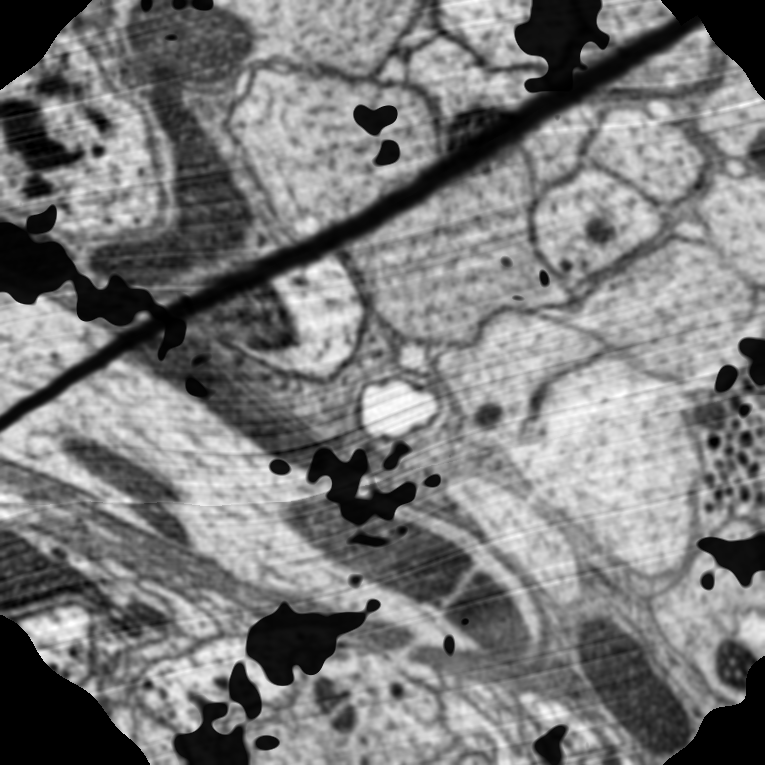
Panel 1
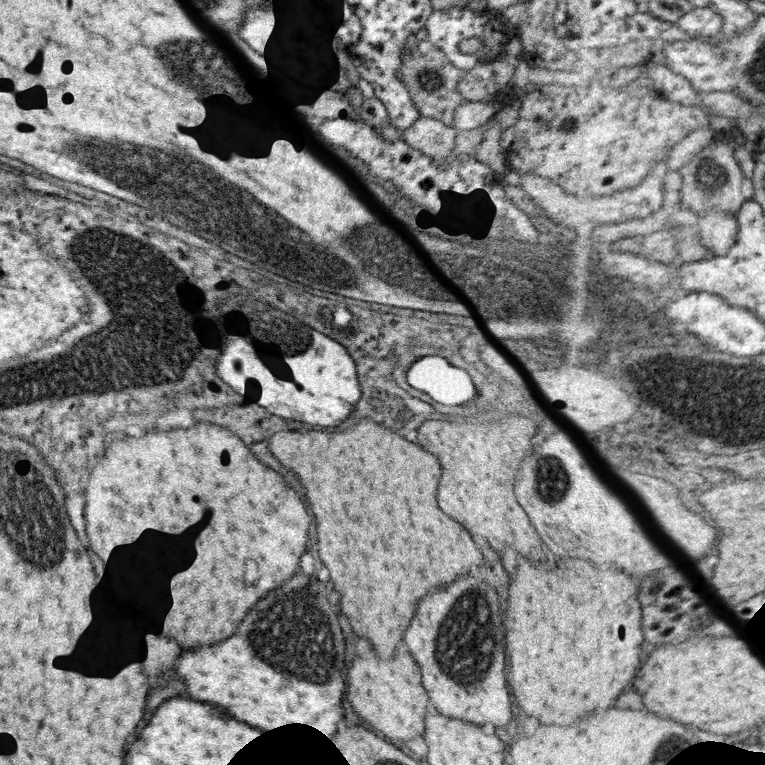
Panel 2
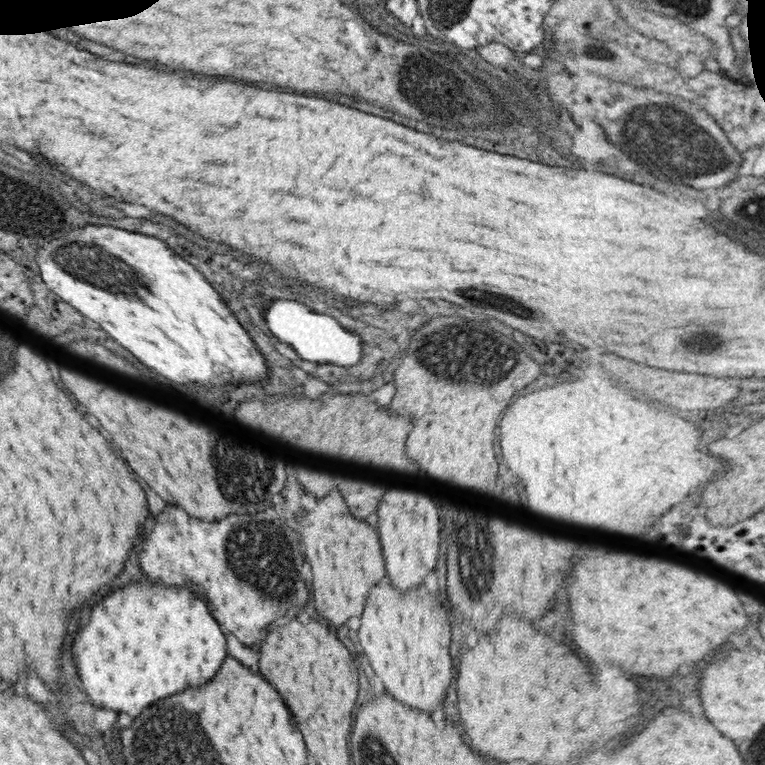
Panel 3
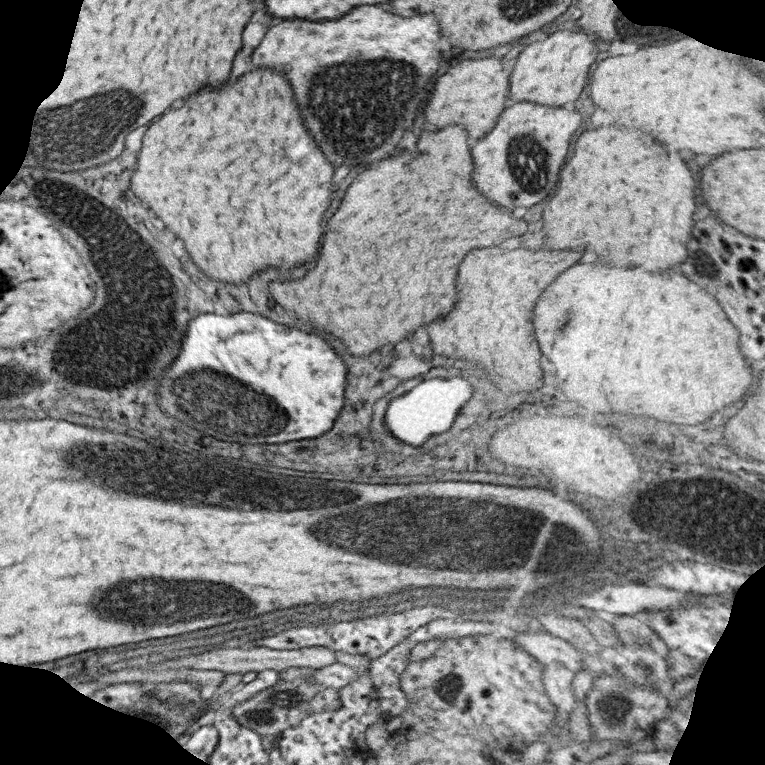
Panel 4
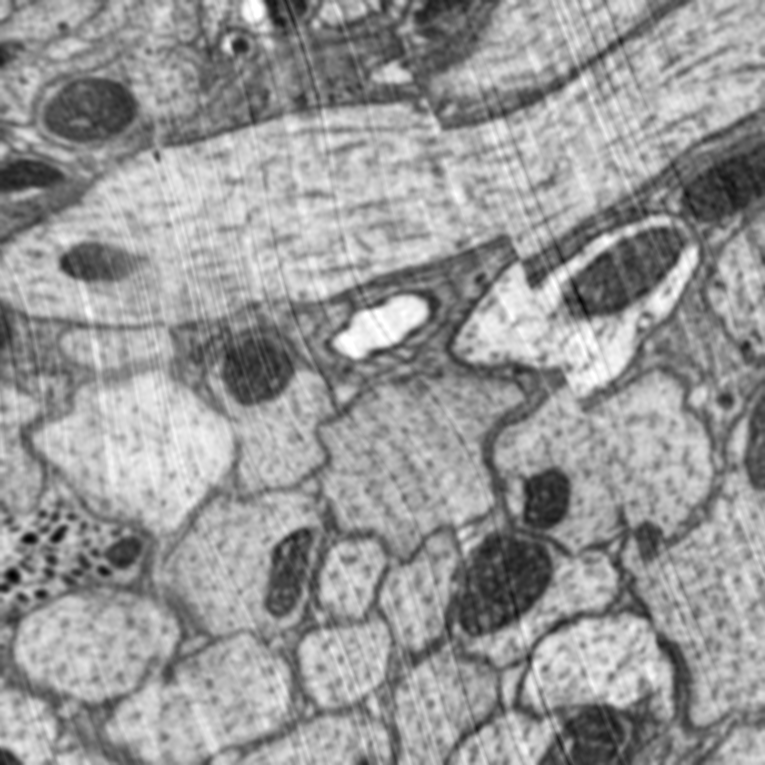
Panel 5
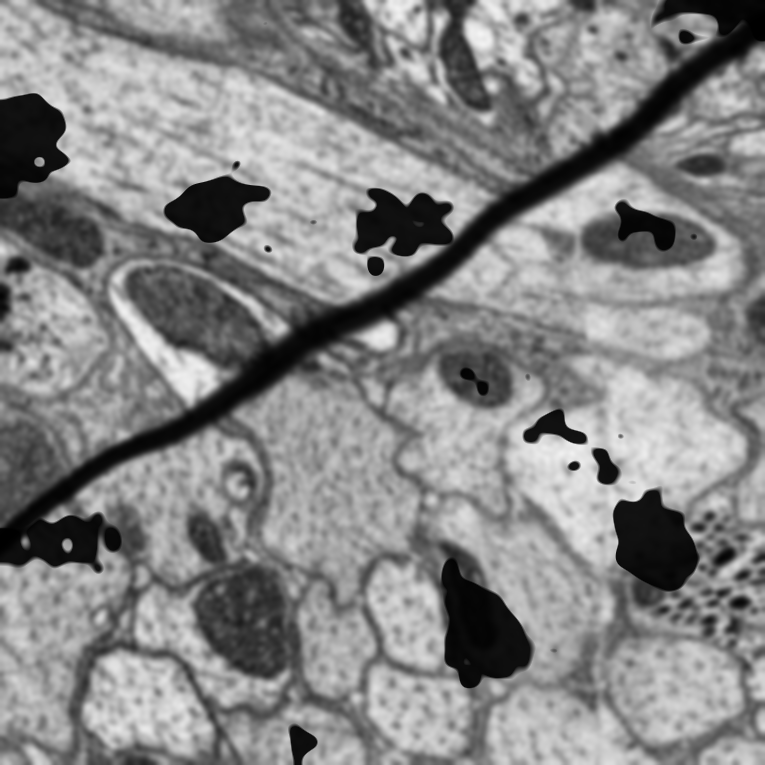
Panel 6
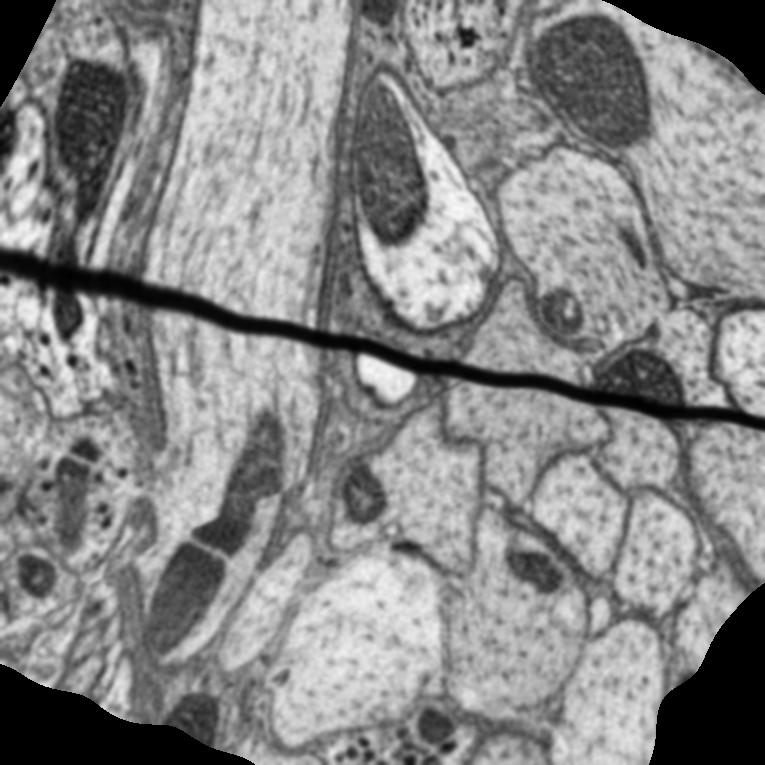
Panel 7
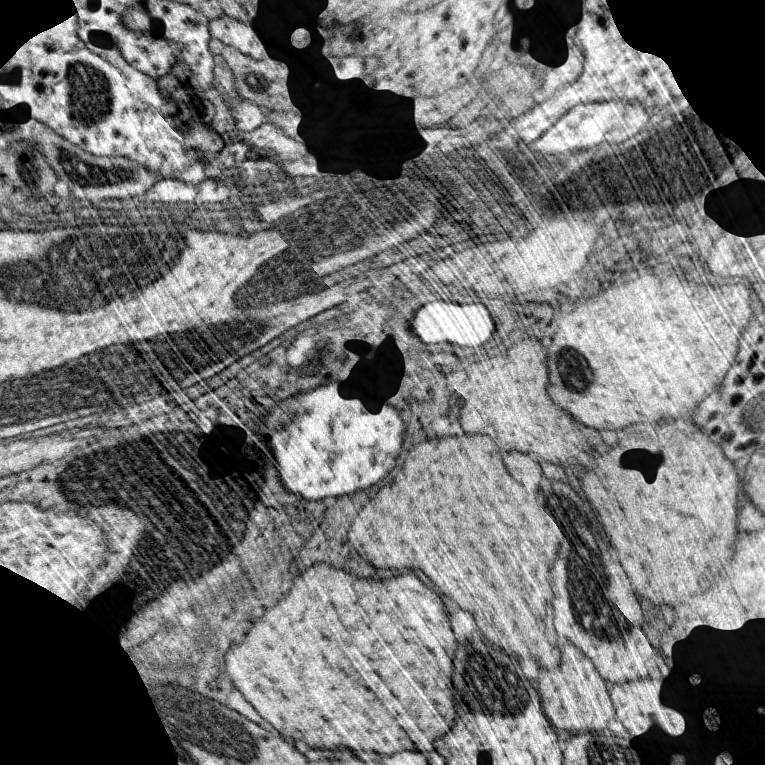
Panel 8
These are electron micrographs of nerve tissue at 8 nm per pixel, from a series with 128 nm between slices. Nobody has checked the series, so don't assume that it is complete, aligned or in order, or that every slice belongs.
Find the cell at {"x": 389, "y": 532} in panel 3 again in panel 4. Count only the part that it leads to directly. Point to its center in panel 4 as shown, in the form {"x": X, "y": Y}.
{"x": 520, "y": 161}

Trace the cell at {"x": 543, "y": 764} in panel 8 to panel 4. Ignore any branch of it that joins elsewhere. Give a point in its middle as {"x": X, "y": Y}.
{"x": 355, "y": 73}

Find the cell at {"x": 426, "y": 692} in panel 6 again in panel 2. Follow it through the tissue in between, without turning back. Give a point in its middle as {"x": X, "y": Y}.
{"x": 474, "y": 764}

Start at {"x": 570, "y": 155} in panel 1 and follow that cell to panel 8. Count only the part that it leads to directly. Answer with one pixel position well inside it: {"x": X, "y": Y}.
{"x": 581, "y": 697}

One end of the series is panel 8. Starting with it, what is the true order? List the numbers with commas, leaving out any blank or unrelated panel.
8, 2, 4, 1, 7, 6, 5, 3

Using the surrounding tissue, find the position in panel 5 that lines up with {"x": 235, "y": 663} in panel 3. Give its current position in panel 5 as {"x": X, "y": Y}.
{"x": 521, "y": 678}

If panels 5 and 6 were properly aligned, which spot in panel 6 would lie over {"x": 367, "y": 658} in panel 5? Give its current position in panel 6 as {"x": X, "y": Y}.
{"x": 387, "y": 690}

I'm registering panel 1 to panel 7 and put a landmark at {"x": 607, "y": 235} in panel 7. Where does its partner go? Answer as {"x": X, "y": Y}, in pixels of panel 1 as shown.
{"x": 311, "y": 133}

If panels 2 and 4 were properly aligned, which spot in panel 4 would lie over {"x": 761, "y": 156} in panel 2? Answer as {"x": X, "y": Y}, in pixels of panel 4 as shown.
{"x": 666, "y": 727}

